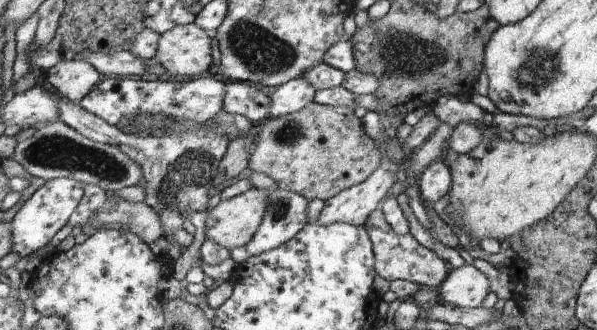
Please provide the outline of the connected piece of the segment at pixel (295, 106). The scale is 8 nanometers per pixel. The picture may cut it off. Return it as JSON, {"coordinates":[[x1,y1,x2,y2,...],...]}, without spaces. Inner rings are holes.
{"coordinates":[[303,77,280,85,271,95,270,115,283,116,301,111,315,99,316,89]]}

